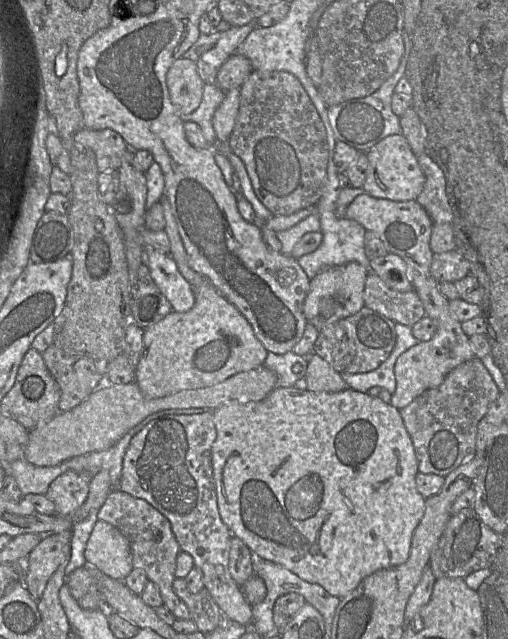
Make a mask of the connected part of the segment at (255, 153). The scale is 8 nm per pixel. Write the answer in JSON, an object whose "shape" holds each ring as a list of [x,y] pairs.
{"shape":[[[253,70],[240,87],[239,112],[228,145],[245,164],[259,201],[274,215],[285,216],[316,205],[327,183],[328,143],[324,124],[301,82],[285,71]]]}

